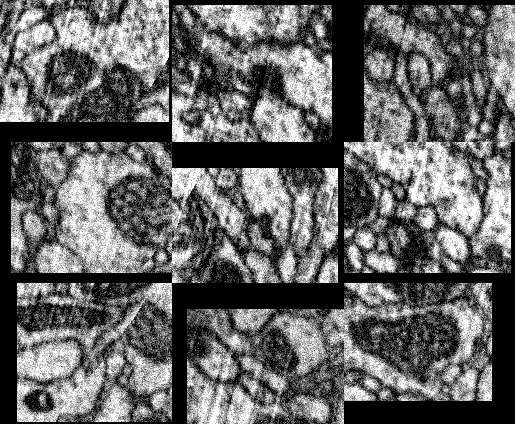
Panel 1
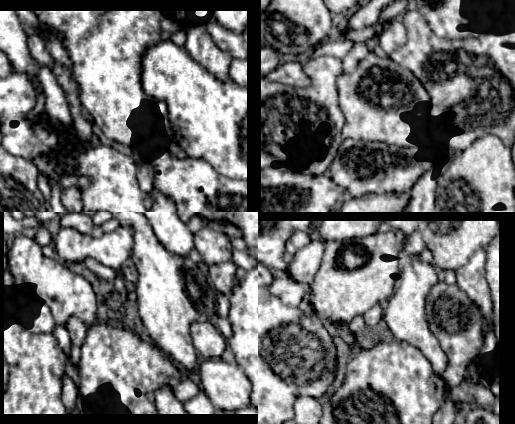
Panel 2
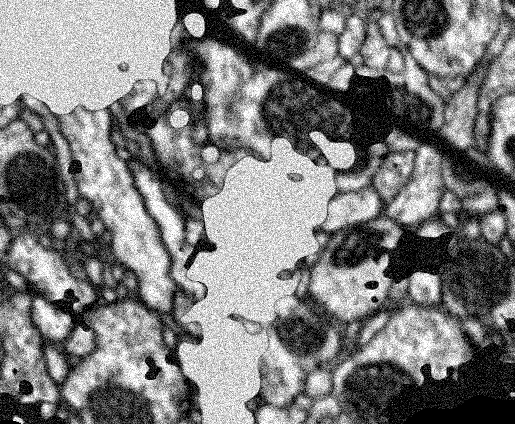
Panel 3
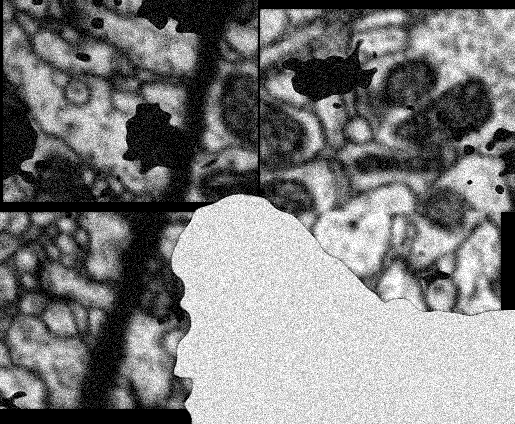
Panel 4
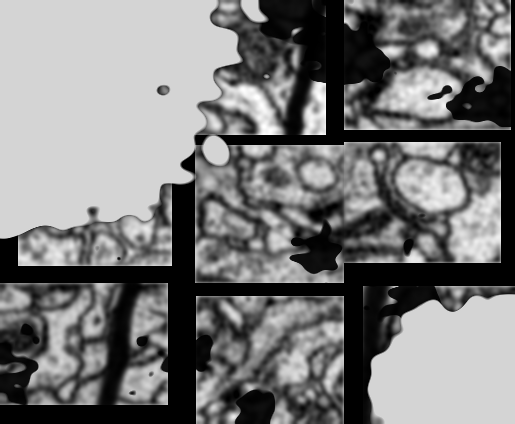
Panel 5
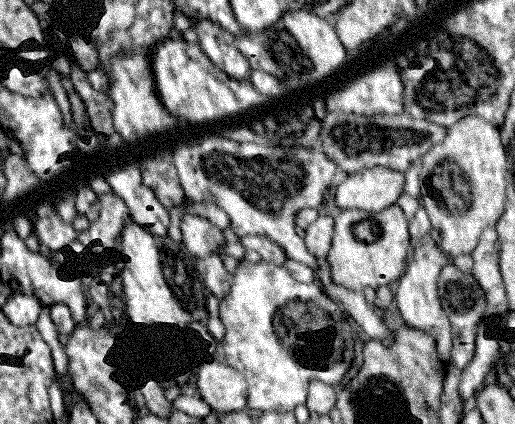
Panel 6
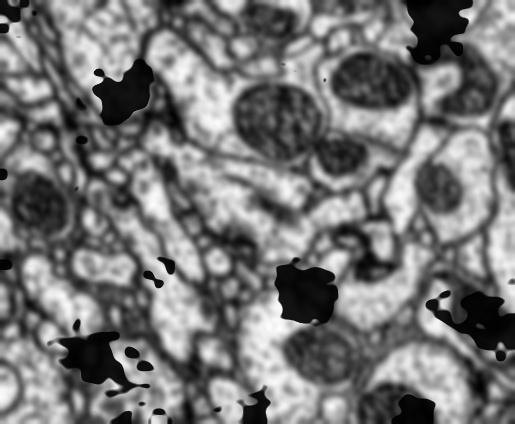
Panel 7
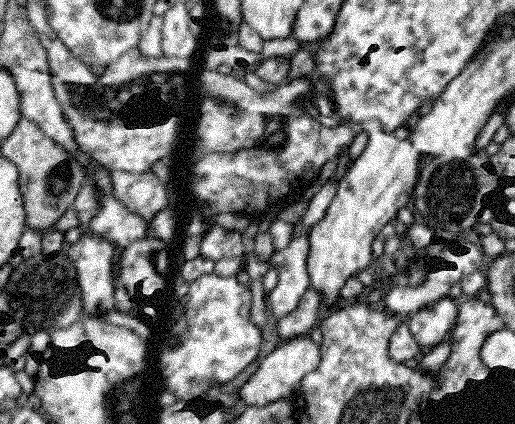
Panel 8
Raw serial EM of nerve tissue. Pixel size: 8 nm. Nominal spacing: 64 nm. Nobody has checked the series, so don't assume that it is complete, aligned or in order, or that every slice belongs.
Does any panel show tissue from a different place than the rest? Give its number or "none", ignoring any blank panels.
5

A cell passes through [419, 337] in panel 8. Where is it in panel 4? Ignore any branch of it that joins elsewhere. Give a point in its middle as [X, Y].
[60, 321]

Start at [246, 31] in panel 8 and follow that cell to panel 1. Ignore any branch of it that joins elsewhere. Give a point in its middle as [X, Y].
[258, 390]

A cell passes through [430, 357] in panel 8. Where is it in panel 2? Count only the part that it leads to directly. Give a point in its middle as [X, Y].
[70, 391]

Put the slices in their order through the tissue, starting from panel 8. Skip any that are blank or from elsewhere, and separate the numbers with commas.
8, 3, 7, 2, 6, 1, 4

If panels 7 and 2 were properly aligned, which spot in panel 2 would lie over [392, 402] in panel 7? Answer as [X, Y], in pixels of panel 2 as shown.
[361, 401]

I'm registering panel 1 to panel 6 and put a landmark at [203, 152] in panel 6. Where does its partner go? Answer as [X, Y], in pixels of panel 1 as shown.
[353, 319]

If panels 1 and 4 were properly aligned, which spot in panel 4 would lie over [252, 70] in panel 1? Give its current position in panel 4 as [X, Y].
[135, 44]

